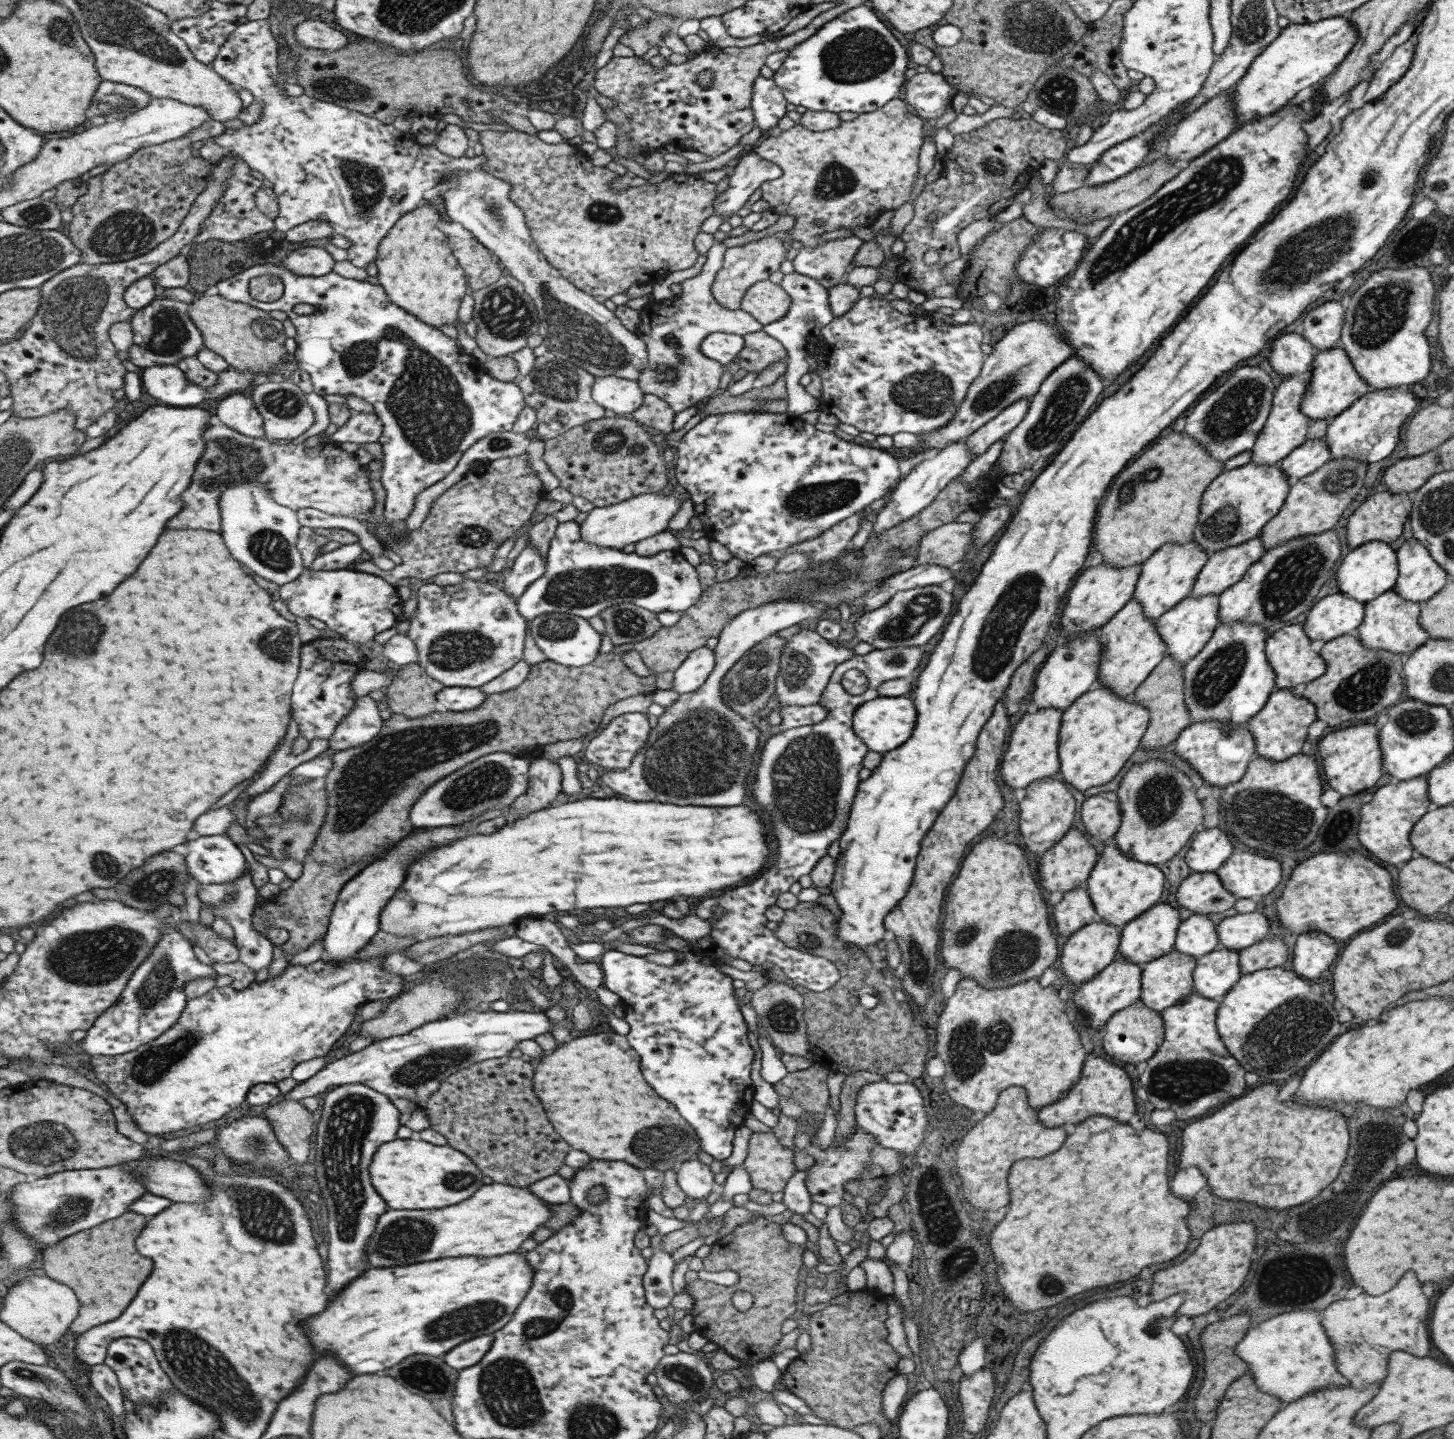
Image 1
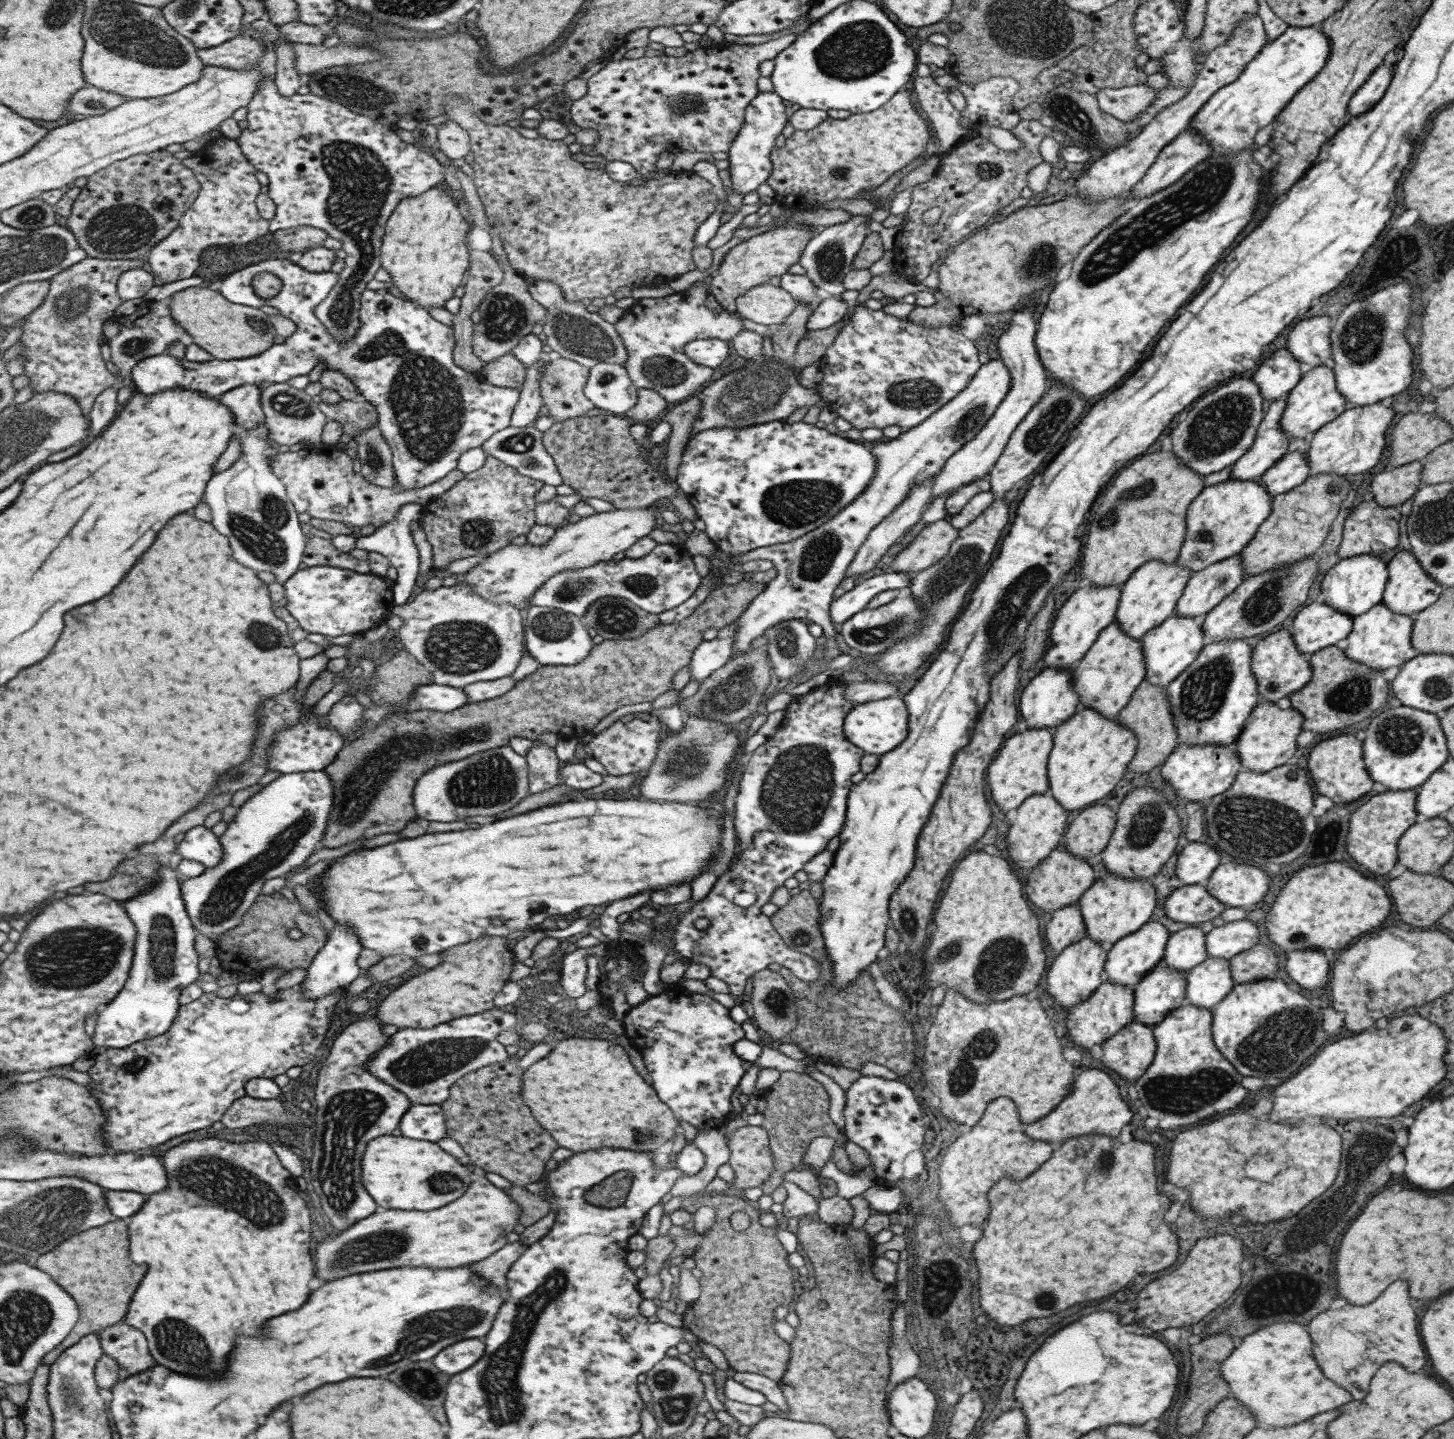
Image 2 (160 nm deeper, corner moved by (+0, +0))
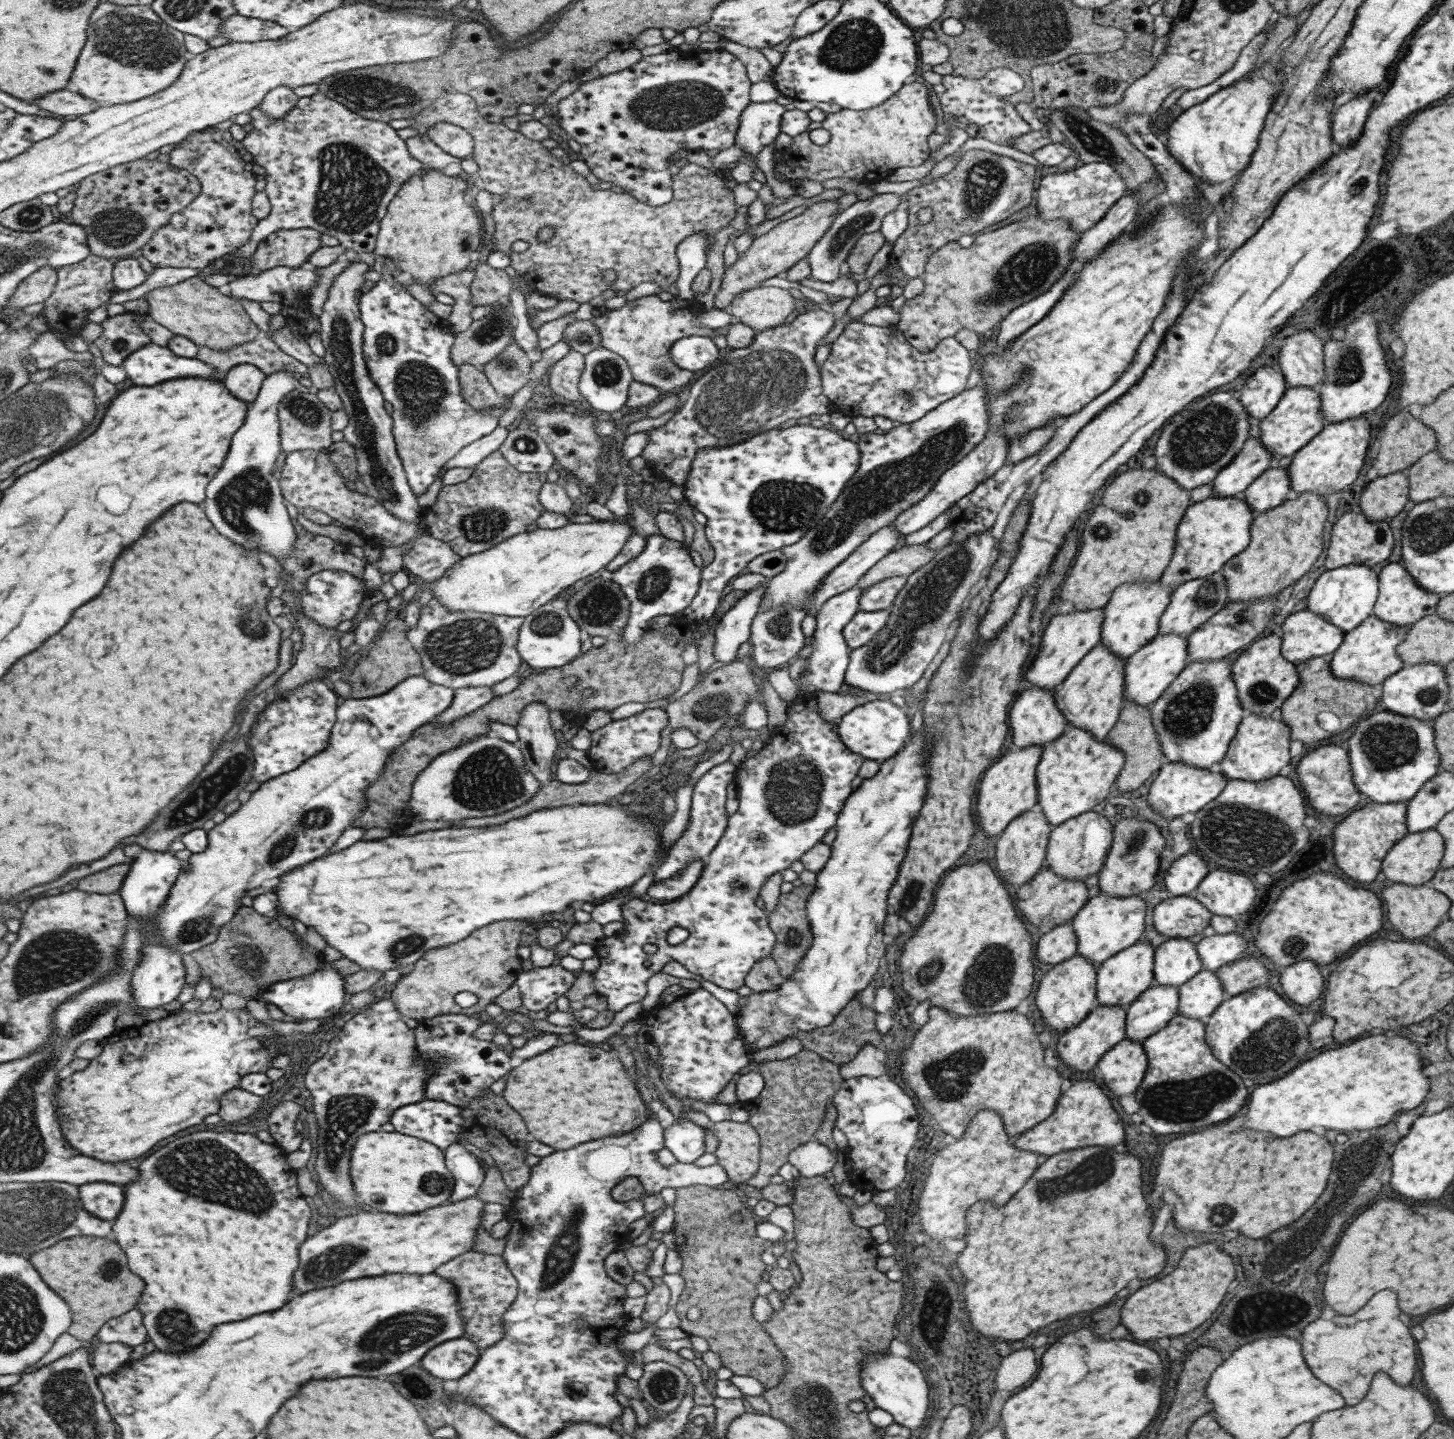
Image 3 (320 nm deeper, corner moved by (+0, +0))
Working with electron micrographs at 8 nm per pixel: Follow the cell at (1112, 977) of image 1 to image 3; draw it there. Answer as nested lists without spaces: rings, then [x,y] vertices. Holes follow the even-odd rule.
[[[1098,1005],[1093,1013],[1078,1022],[1073,1028],[1061,1033],[1056,1041],[1056,1051],[1068,1068],[1077,1072],[1089,1072],[1110,1048],[1125,1039],[1125,1007]]]

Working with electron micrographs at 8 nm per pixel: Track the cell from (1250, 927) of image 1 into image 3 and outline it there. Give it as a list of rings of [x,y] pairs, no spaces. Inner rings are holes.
[[[1237,932],[1202,937],[1196,944],[1201,968],[1216,971],[1220,966],[1235,961],[1237,954],[1245,950],[1245,941]]]

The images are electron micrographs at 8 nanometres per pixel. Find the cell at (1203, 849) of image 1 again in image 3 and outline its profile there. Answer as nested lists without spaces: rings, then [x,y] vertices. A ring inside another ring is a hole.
[[[1191,850],[1169,865],[1163,877],[1163,887],[1171,896],[1187,895],[1197,888],[1199,881],[1207,873],[1207,863]]]

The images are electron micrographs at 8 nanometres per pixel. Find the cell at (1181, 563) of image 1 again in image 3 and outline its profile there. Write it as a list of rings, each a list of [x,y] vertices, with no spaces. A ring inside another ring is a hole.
[[[1123,582],[1110,594],[1107,604],[1102,608],[1104,617],[1101,623],[1099,644],[1118,658],[1127,658],[1137,652],[1155,637],[1161,613],[1168,605],[1173,588],[1155,582]]]

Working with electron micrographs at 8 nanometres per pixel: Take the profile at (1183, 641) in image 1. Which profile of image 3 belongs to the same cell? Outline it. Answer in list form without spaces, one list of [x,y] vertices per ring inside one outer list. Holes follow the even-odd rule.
[[[1157,634],[1149,643],[1128,656],[1124,660],[1124,702],[1136,702],[1137,705],[1150,706],[1154,700],[1157,700],[1186,666],[1186,647],[1187,637]]]

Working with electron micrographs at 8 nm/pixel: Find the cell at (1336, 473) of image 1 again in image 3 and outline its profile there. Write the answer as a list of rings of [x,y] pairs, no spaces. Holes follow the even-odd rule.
[[[1312,491],[1290,495],[1279,506],[1257,514],[1249,526],[1249,544],[1239,554],[1225,562],[1219,571],[1225,581],[1226,603],[1251,602],[1276,596],[1283,588],[1291,586],[1307,573],[1323,550],[1323,525],[1327,516],[1325,498]]]

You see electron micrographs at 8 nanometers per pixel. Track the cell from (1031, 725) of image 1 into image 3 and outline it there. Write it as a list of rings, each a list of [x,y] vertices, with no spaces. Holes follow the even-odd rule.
[[[1041,746],[1011,749],[985,769],[977,786],[977,801],[973,812],[977,818],[976,826],[982,828],[986,836],[995,839],[1013,818],[1036,804],[1035,774],[1041,751]]]

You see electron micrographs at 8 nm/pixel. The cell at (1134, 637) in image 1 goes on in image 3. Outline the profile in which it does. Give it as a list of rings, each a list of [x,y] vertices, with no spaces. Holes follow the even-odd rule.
[[[1097,644],[1069,671],[1065,680],[1052,689],[1056,707],[1065,717],[1068,727],[1084,728],[1093,738],[1106,738],[1124,704],[1124,660],[1125,658],[1118,658],[1111,654],[1108,648]]]

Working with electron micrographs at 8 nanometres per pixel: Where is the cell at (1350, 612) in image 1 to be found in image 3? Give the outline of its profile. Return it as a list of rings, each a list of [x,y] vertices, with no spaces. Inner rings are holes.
[[[1302,609],[1284,618],[1281,627],[1281,656],[1294,664],[1315,658],[1329,656],[1343,642],[1344,633],[1336,626],[1324,621],[1324,618]]]

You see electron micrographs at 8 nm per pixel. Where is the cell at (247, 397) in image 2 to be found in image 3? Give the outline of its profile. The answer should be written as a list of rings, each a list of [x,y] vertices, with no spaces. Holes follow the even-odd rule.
[[[239,364],[226,374],[224,383],[236,397],[251,405],[259,396],[263,381],[266,378],[267,375],[258,366]]]

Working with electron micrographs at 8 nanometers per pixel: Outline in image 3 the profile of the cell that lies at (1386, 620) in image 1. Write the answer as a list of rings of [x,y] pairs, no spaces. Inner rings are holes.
[[[1368,616],[1353,630],[1345,633],[1343,642],[1328,657],[1328,667],[1335,678],[1348,678],[1373,686],[1381,684],[1388,676],[1402,667],[1402,660],[1396,655],[1396,647],[1405,638],[1406,628]]]

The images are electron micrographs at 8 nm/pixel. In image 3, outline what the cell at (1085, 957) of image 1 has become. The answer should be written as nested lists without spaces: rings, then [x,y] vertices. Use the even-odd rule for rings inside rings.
[[[1074,954],[1059,964],[1053,965],[1041,978],[1037,990],[1035,990],[1036,1013],[1045,1022],[1049,1030],[1064,1033],[1081,1022],[1086,1015],[1093,1013],[1098,1006],[1096,992],[1096,966],[1083,958],[1080,954]]]

